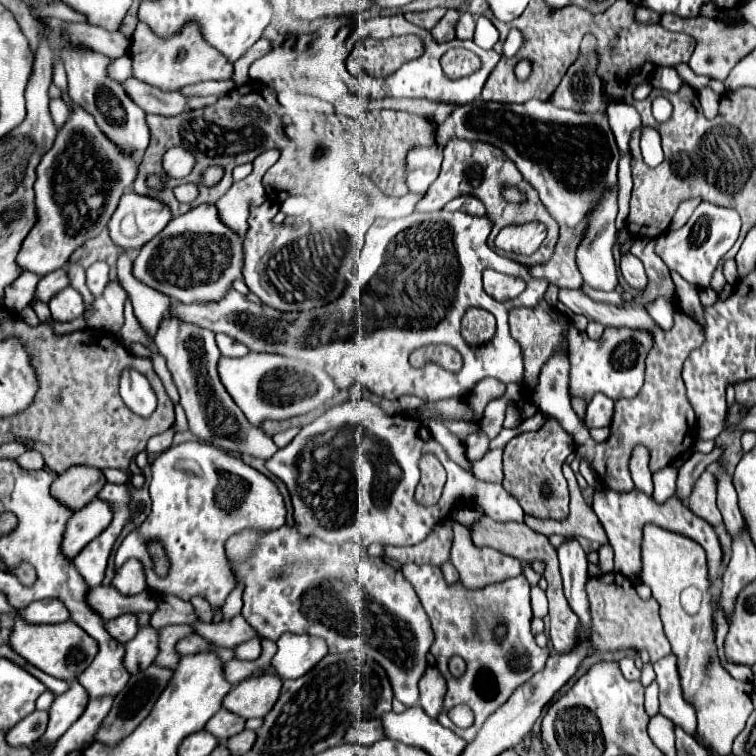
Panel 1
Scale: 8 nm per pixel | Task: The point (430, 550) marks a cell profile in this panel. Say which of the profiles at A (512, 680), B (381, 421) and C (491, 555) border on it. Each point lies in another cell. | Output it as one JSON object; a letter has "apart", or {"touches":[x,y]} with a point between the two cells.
{"A":{"touches":[422,564]},"B":{"touches":[419,541]},"C":{"touches":[451,540]}}

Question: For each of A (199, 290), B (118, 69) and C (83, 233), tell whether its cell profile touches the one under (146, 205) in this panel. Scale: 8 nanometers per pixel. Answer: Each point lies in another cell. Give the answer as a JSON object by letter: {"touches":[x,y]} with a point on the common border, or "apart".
{"A":{"touches":[156,234]},"B":"apart","C":{"touches":[116,208]}}

